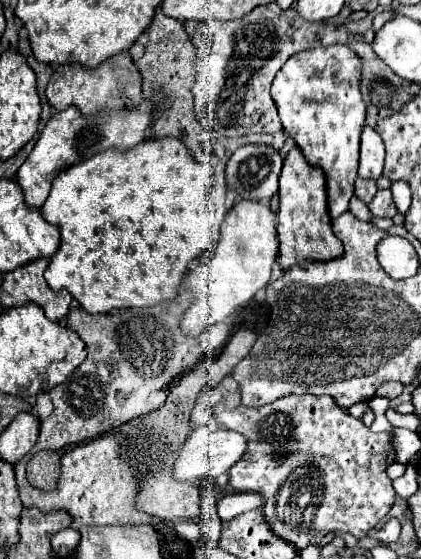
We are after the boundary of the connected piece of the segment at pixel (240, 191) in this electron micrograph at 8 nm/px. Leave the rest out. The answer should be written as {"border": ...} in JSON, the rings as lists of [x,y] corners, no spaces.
{"border":[[[252,143],[236,149],[236,153],[230,157],[226,165],[226,181],[236,189],[236,195],[240,199],[258,199],[258,201],[270,201],[274,193],[278,193],[278,175],[282,169],[284,157],[278,149],[266,143]]]}

